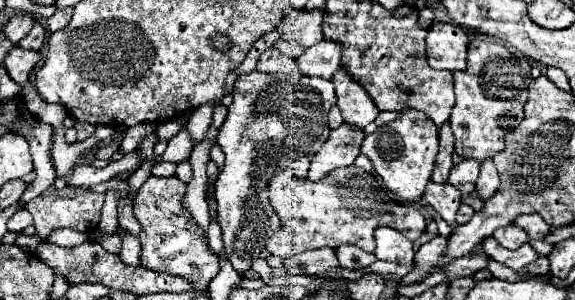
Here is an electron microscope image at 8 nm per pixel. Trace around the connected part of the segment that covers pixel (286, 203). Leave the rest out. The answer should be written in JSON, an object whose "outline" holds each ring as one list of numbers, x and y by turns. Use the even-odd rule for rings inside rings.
{"outline":[[356,165,336,169,320,181,298,179,288,171,276,171,268,191,270,191,270,203,278,213,282,227,268,239,266,249,272,255,278,255,280,259,288,259,308,249,320,249,320,247,336,249,346,243,356,245,368,253,374,253,375,242,372,233,380,225,394,227,412,243,426,233,426,219,418,209,410,207,410,215,406,215,408,209,398,203,392,203,386,191,382,191,378,179],[344,191,352,191,350,195,354,197,344,197]]}

